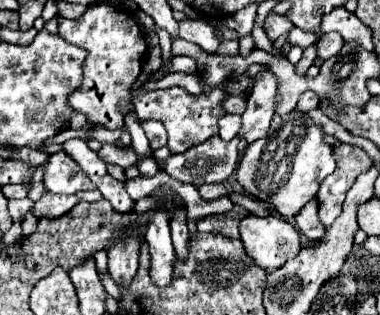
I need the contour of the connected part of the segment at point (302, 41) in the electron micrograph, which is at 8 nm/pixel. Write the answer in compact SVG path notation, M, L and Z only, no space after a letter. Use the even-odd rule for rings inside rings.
M293 28L293 30L289 32L289 38L287 38L287 42L289 42L291 46L299 46L299 48L307 48L307 46L313 44L315 40L319 40L319 36L307 34L307 32L299 30L299 28Z

